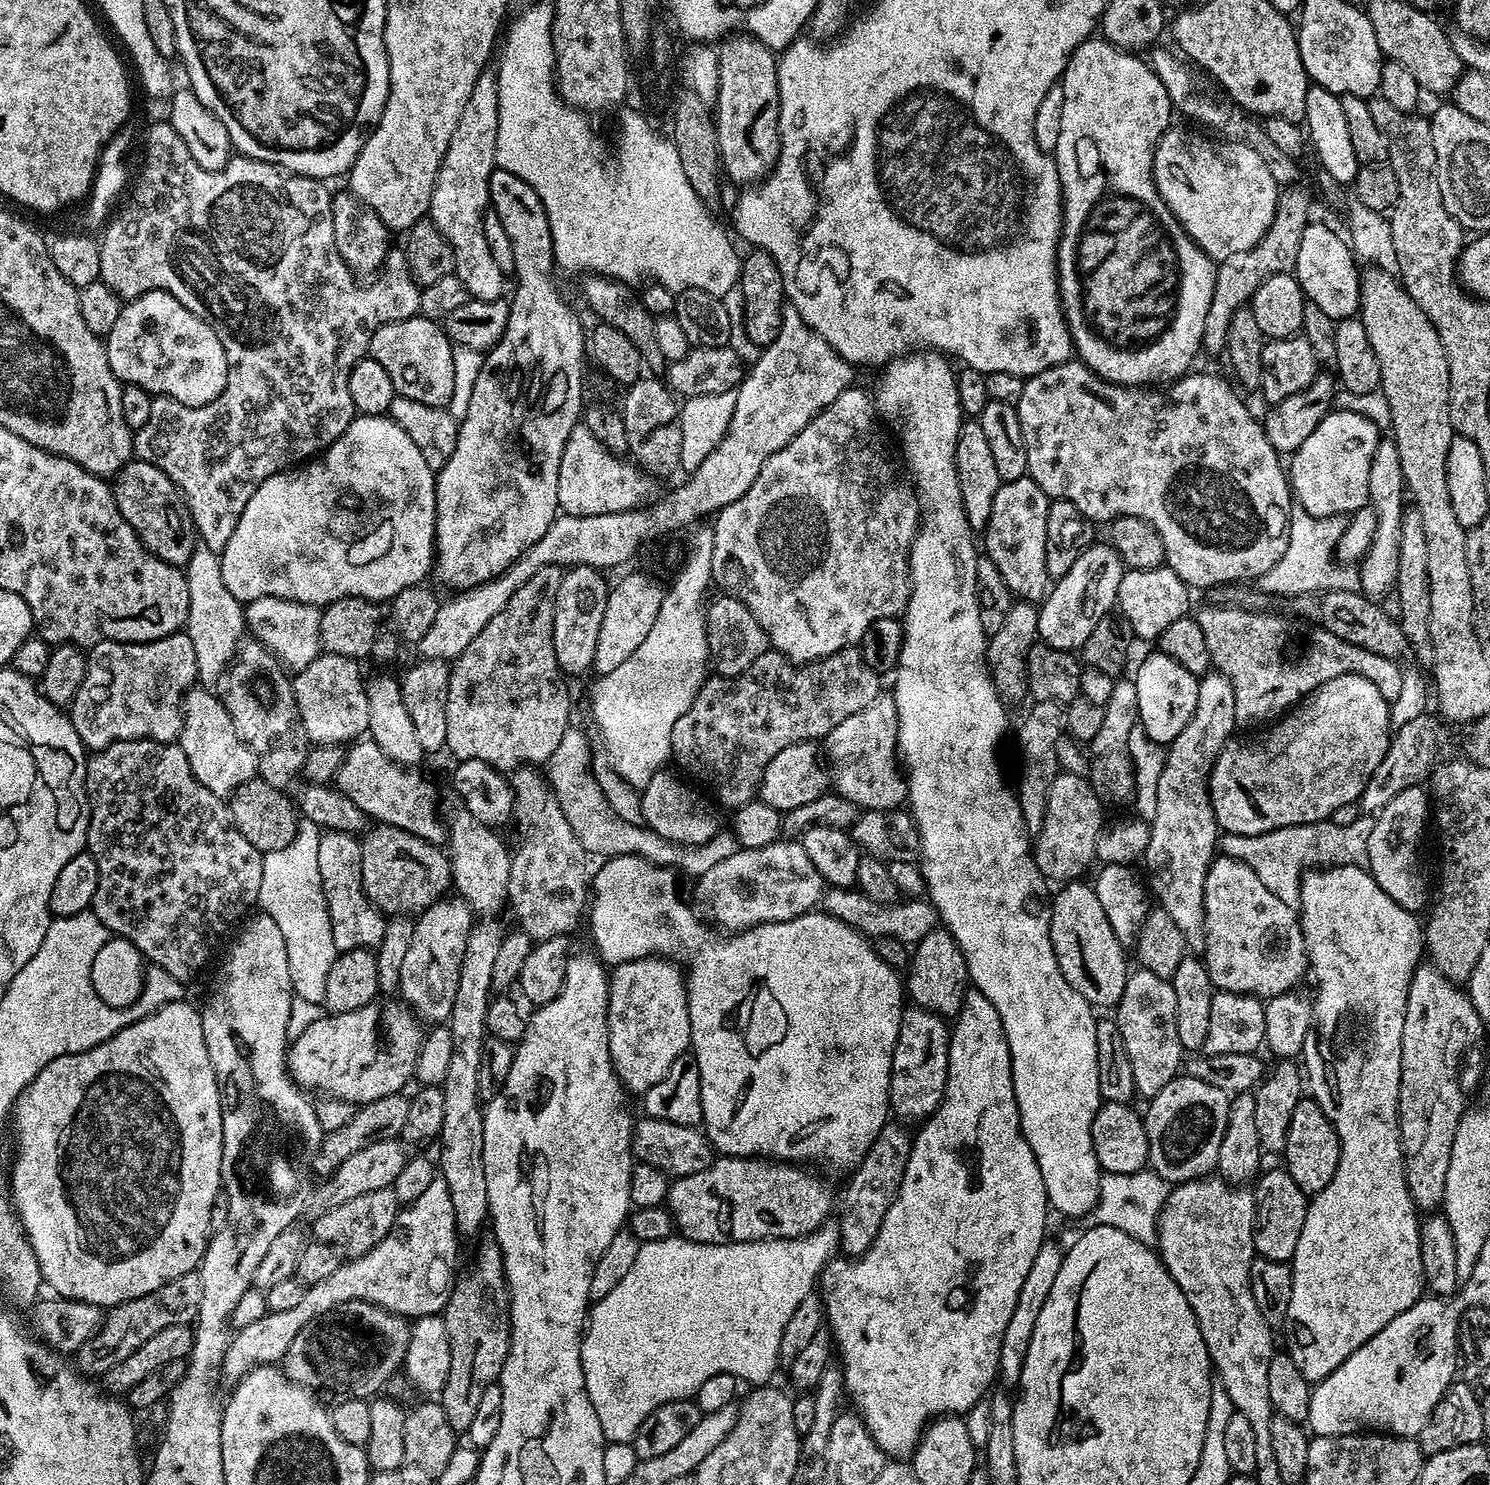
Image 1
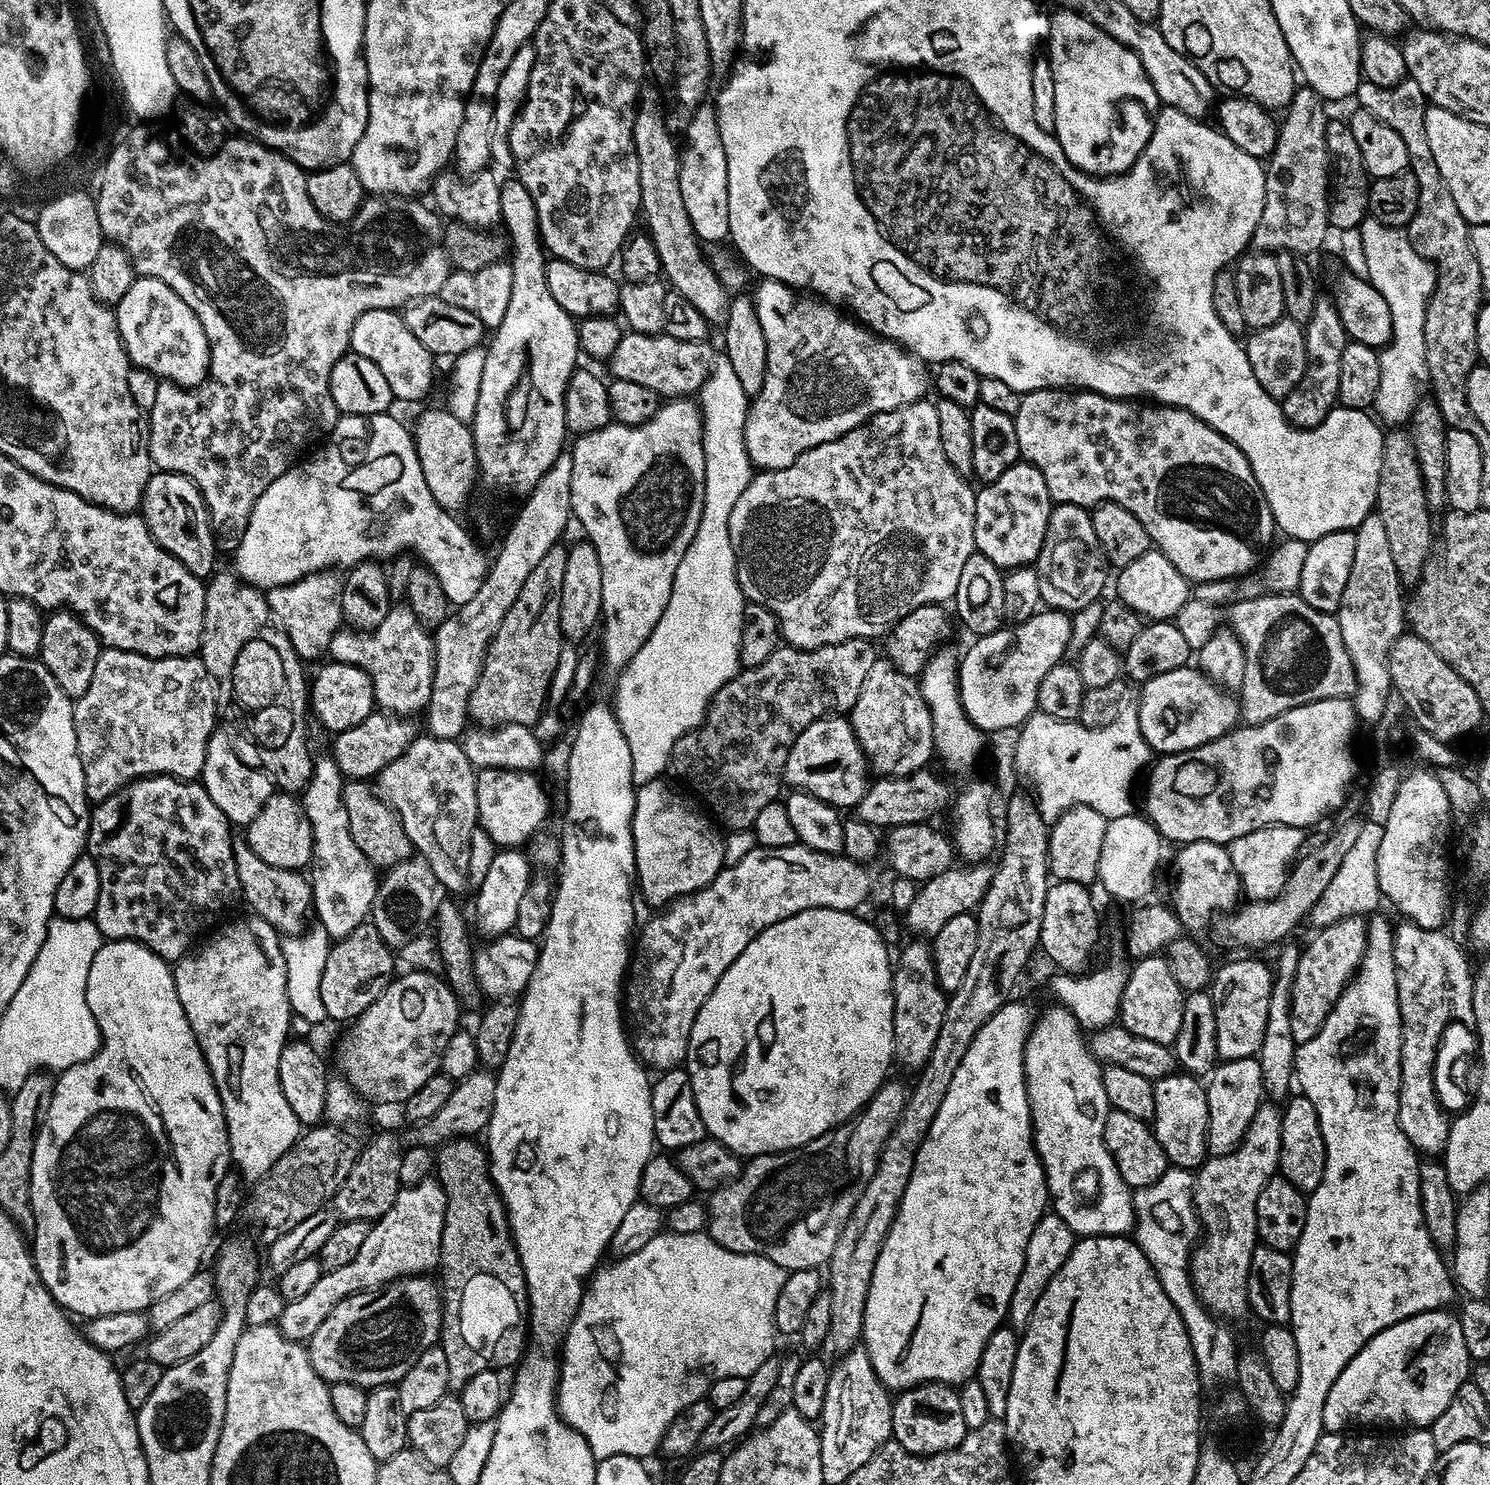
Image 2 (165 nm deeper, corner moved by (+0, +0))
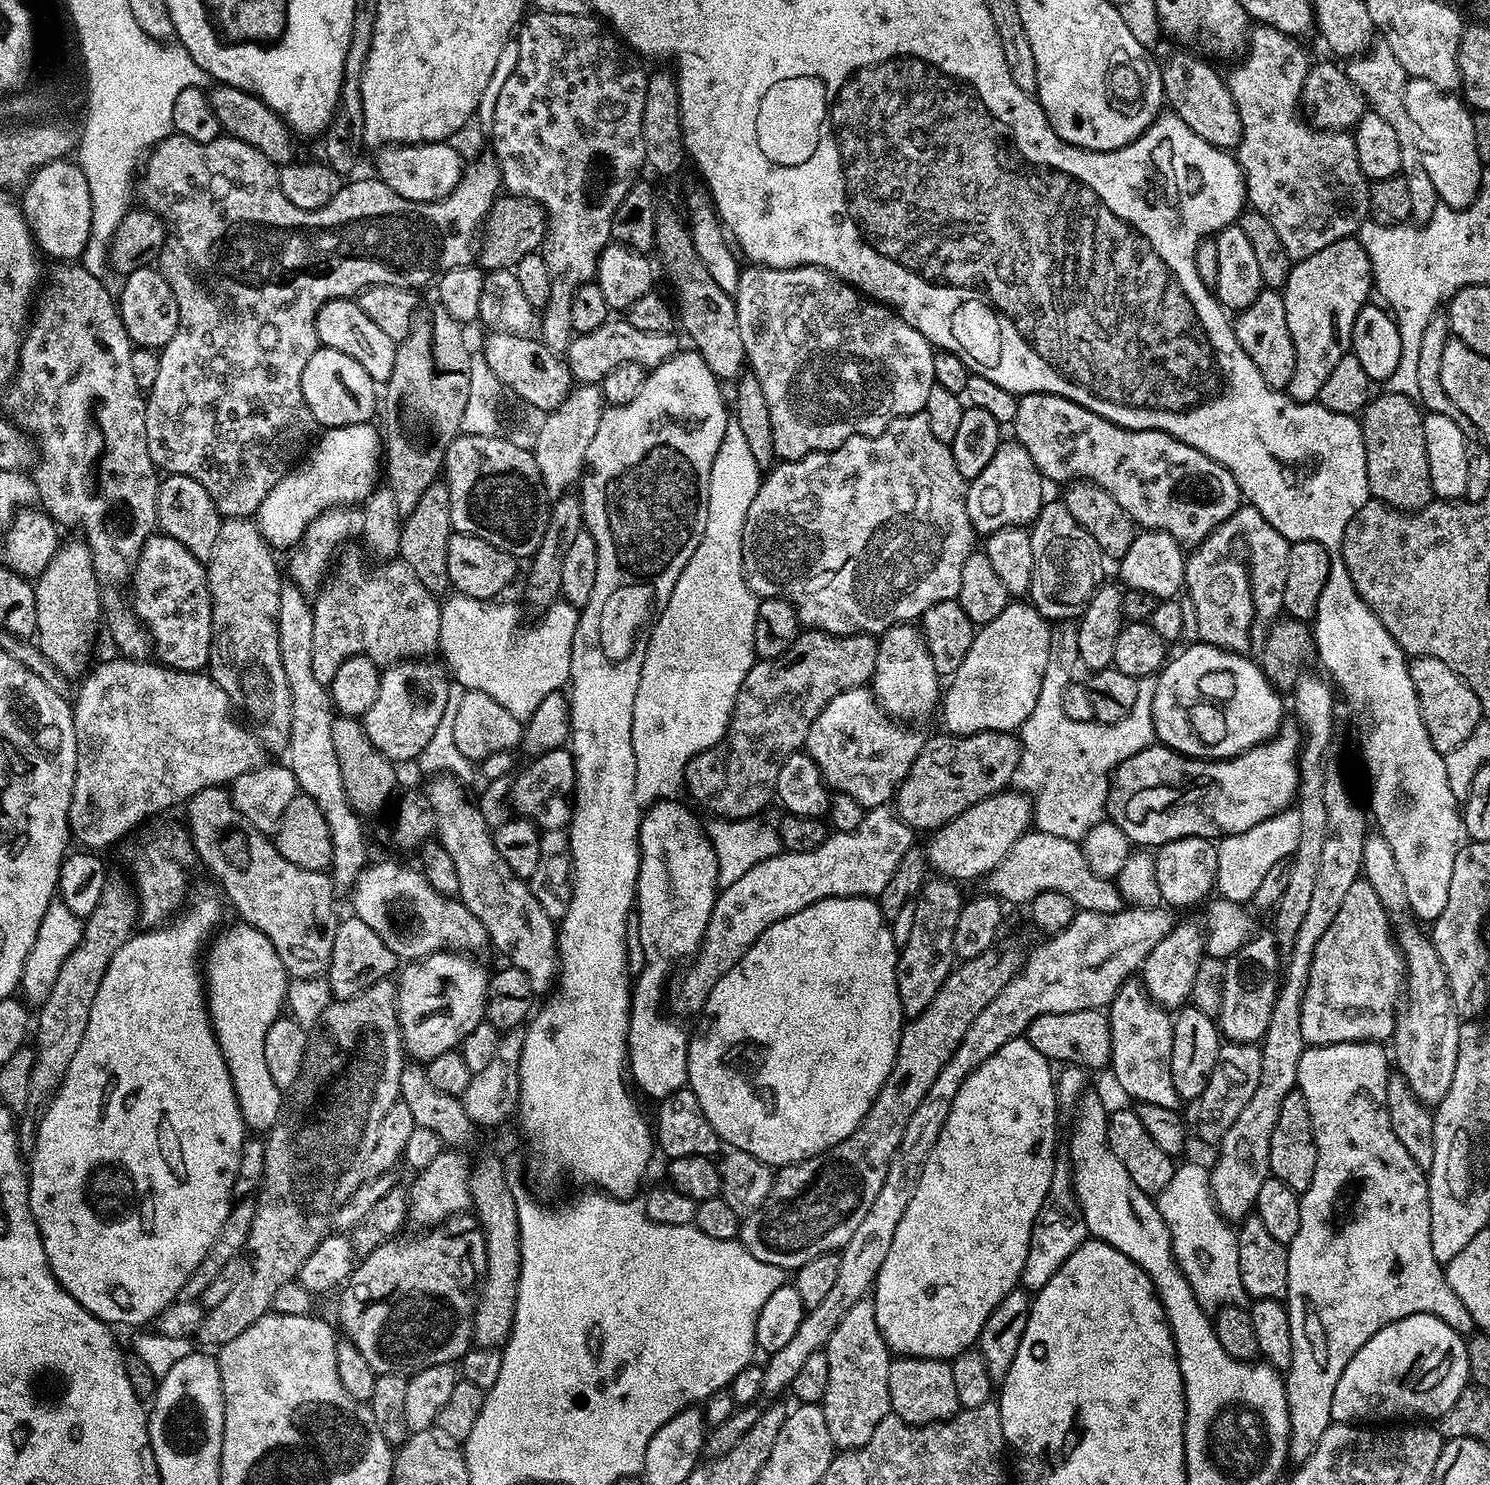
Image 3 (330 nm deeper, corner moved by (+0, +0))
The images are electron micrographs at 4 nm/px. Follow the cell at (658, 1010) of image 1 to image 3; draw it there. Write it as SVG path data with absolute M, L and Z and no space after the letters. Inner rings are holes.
M881 806L865 811L862 826L853 832L832 832L814 850L785 852L759 860L742 878L719 889L700 951L687 965L688 969L675 977L666 1000L680 1012L699 1013L710 990L750 950L750 946L768 927L798 910L806 910L819 900L835 896L876 898L894 878L902 854L914 846L913 829L902 822L891 807Z

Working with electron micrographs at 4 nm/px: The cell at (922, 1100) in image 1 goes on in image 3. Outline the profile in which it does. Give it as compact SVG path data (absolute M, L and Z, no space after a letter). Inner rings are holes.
M932 878L921 888L915 898L914 923L910 938L904 948L899 949L896 958L896 981L900 1010L905 1017L915 1018L934 1002L942 982L951 974L954 967L954 926L962 903L961 885L948 878ZM936 879L936 880L935 880Z

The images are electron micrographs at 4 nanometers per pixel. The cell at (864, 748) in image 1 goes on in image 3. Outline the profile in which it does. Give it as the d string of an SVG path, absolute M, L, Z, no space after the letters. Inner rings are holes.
M915 623L896 624L879 633L876 642L874 674L870 681L870 691L880 703L880 709L893 718L924 716L942 700L942 677L934 670L934 660L924 642L924 633Z

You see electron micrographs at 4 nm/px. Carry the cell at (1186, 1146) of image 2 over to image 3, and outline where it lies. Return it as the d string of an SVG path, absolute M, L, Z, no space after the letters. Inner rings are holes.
M1139 979L1127 980L1106 1009L1112 1043L1112 1063L1110 1072L1116 1075L1116 1084L1124 1092L1149 1092L1151 1103L1167 1108L1179 1109L1182 1101L1178 1090L1174 1090L1174 1078L1170 1074L1170 1050L1172 1049L1173 1017L1165 1009L1153 1002L1144 991Z

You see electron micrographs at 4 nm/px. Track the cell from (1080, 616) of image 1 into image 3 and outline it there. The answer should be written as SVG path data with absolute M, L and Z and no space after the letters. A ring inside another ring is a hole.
M1012 602L1009 603L1006 610L1002 610L1002 614L998 614L998 618L994 618L994 622L983 625L973 635L972 645L966 654L966 658L962 658L962 666L958 666L956 675L951 677L949 686L942 696L942 709L944 708L944 724L949 733L954 736L973 736L979 732L1010 732L1015 733L1026 722L1026 718L1030 718L1030 710L1034 710L1034 702L1038 702L1038 690L1042 690L1042 674L1046 674L1046 658L1050 658L1050 634L1052 633L1049 621L1045 620L1031 603L1028 602Z

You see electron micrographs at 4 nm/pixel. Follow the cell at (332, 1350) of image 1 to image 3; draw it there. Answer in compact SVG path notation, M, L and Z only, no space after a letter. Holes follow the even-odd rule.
M476 1226L465 1232L460 1228L453 1232L440 1231L444 1230L417 1235L420 1236L417 1240L397 1239L378 1246L374 1254L357 1263L339 1293L339 1327L342 1332L344 1327L343 1335L358 1346L358 1354L370 1362L370 1370L374 1370L377 1376L395 1372L411 1374L421 1372L426 1366L451 1364L473 1347L474 1293L478 1288L478 1277L484 1270L484 1233Z

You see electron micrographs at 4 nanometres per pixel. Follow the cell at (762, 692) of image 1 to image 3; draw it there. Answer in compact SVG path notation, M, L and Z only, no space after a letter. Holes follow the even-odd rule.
M815 630L801 631L796 637L796 641L790 646L790 650L786 650L778 658L773 660L757 659L753 663L752 668L746 674L746 678L742 682L742 686L736 695L736 701L732 707L732 717L728 723L728 728L724 731L724 737L720 739L714 746L710 746L704 752L690 757L688 764L684 767L683 787L688 788L688 792L701 804L704 808L709 808L713 813L713 817L721 820L751 820L759 817L760 812L768 803L773 803L776 794L776 783L778 782L778 770L782 770L782 762L786 762L786 758L790 758L790 754L794 754L797 750L804 748L806 738L810 734L810 726L814 722L814 718L818 718L818 714L822 714L822 710L826 710L826 706L834 698L838 698L838 694L842 694L851 688L863 688L871 681L874 674L874 662L876 661L876 642L877 637L872 634L861 634L858 636L831 636L825 632Z

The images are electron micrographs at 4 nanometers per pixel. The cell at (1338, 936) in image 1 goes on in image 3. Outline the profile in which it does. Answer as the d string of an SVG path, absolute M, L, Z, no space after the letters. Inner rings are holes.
M1346 1042L1345 1044L1308 1046L1305 1047L1302 1058L1298 1058L1298 1078L1296 1082L1298 1091L1306 1098L1306 1106L1310 1106L1312 1129L1314 1130L1316 1149L1318 1150L1318 1166L1314 1170L1312 1184L1302 1193L1300 1198L1302 1226L1298 1226L1298 1235L1288 1245L1290 1282L1288 1283L1286 1307L1290 1318L1290 1338L1294 1342L1294 1358L1286 1370L1284 1393L1286 1394L1288 1421L1290 1422L1288 1458L1296 1466L1306 1462L1306 1458L1310 1458L1310 1454L1314 1454L1314 1449L1318 1447L1322 1434L1326 1434L1326 1430L1334 1423L1332 1419L1334 1388L1342 1377L1342 1372L1346 1370L1347 1363L1383 1327L1390 1326L1391 1323L1398 1322L1399 1319L1404 1319L1408 1315L1434 1315L1461 1334L1471 1333L1474 1328L1470 1310L1466 1310L1466 1306L1462 1306L1462 1298L1458 1298L1458 1294L1454 1294L1454 1290L1450 1290L1450 1286L1444 1277L1444 1268L1434 1258L1434 1250L1430 1242L1428 1178L1425 1169L1420 1168L1418 1162L1414 1162L1414 1158L1410 1158L1410 1154L1406 1154L1402 1142L1398 1142L1398 1138L1390 1126L1388 1099L1386 1098L1389 1075L1390 1056L1385 1045L1380 1042Z

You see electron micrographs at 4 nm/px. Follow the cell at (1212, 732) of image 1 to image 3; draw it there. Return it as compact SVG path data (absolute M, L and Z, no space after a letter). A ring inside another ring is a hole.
M1242 506L1233 516L1226 518L1214 531L1209 534L1201 544L1195 545L1187 553L1184 561L1184 582L1186 595L1194 602L1194 623L1196 632L1205 644L1212 644L1215 648L1225 648L1228 652L1247 653L1252 644L1252 636L1248 631L1254 621L1254 609L1252 606L1251 587L1246 586L1242 566L1248 560L1250 562L1250 544L1248 544L1248 526L1256 526L1256 520L1263 518L1258 509L1251 506Z

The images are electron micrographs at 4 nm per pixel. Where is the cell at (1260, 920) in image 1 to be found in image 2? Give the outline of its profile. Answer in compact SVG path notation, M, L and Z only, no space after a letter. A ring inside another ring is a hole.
M1199 840L1183 845L1179 851L1176 856L1176 885L1172 888L1170 904L1180 919L1181 929L1200 934L1196 932L1203 928L1205 931L1217 914L1237 907L1242 896L1240 879L1225 845Z

